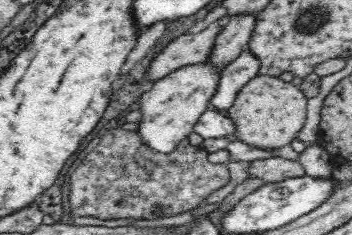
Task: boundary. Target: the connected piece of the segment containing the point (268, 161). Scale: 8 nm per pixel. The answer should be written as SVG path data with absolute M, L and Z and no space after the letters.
M276 156L250 161L247 164L247 177L245 180L259 178L266 183L273 183L290 177L301 177L304 175L304 169L299 160Z

